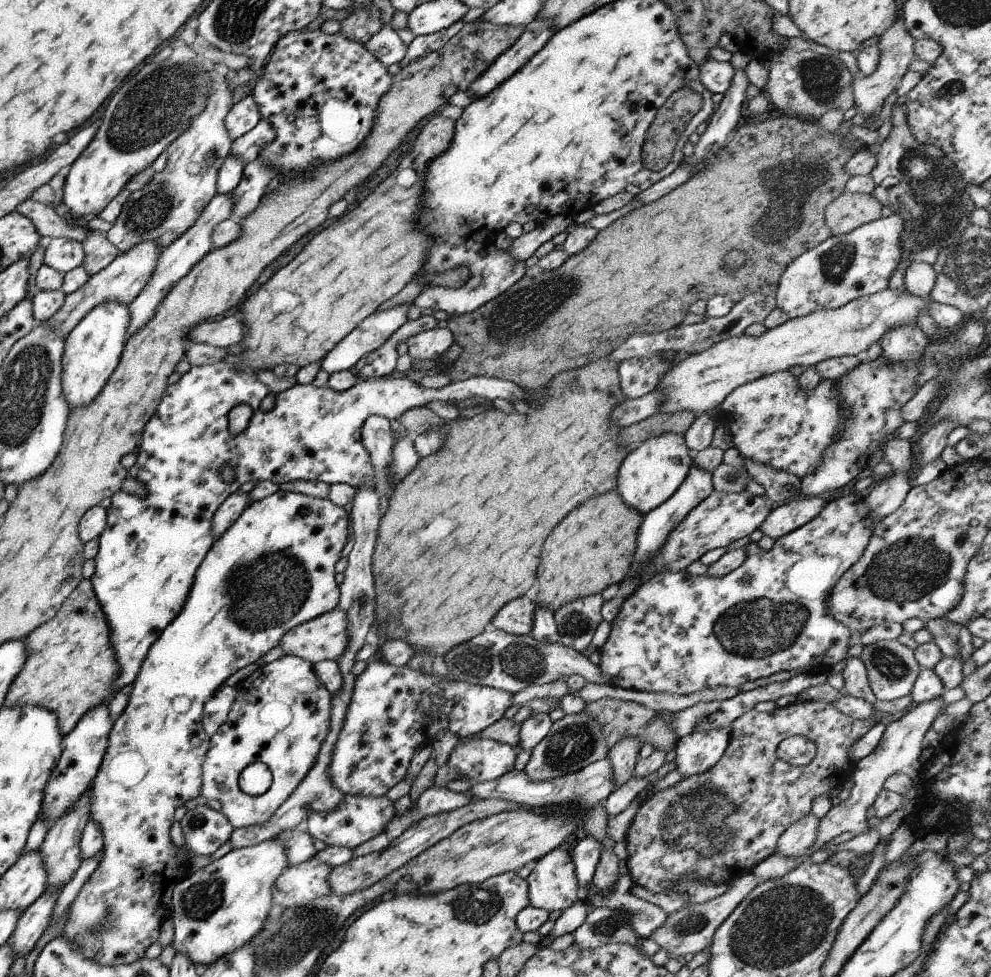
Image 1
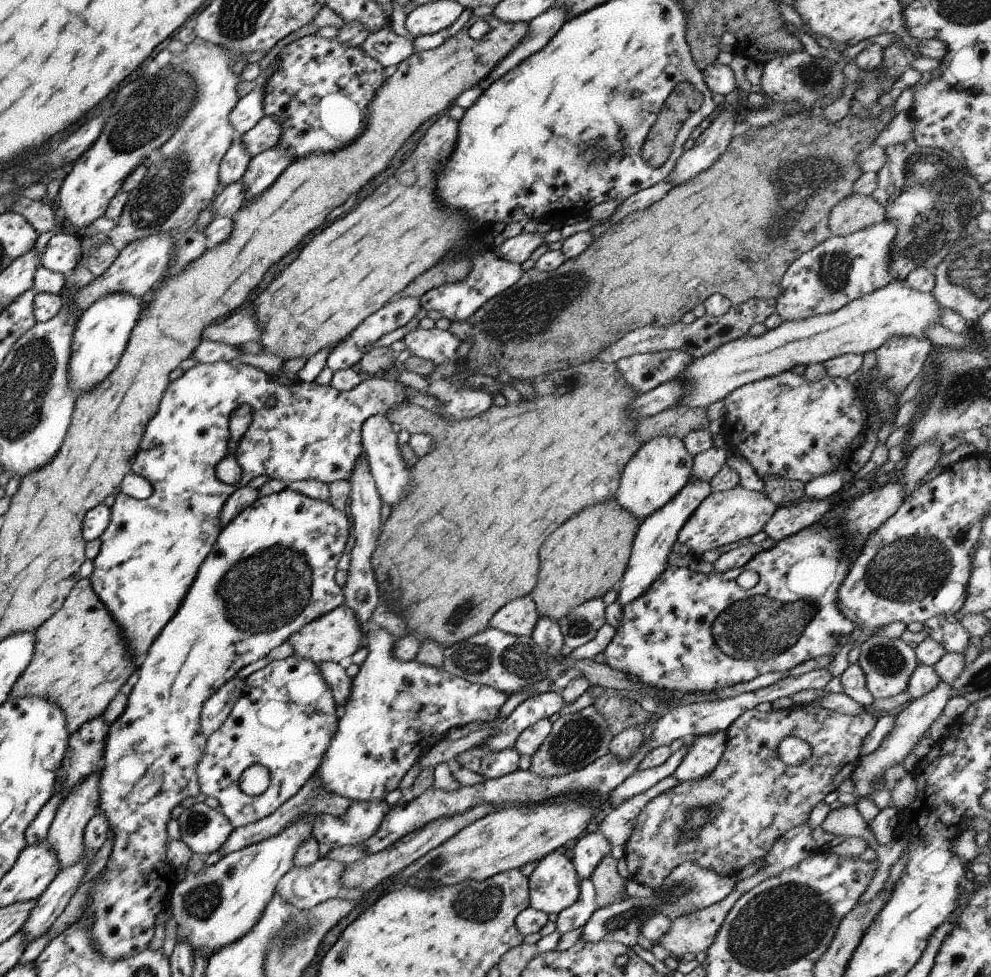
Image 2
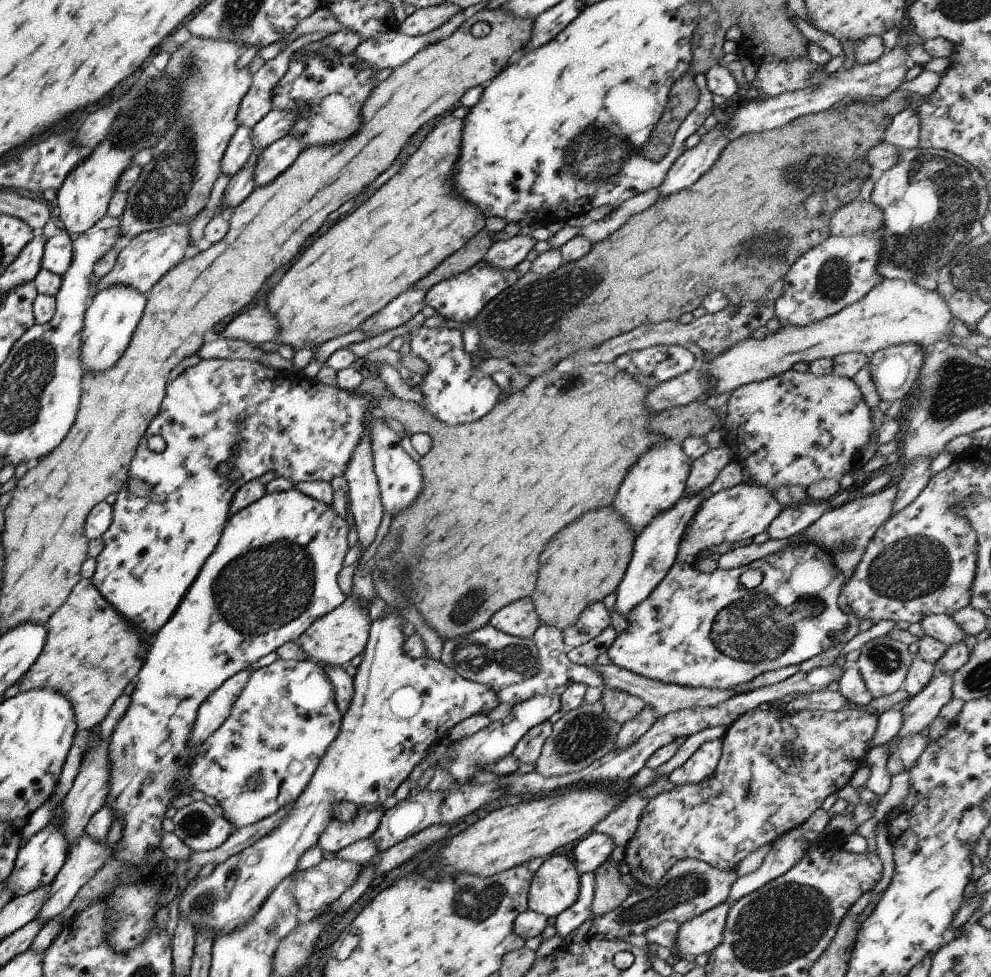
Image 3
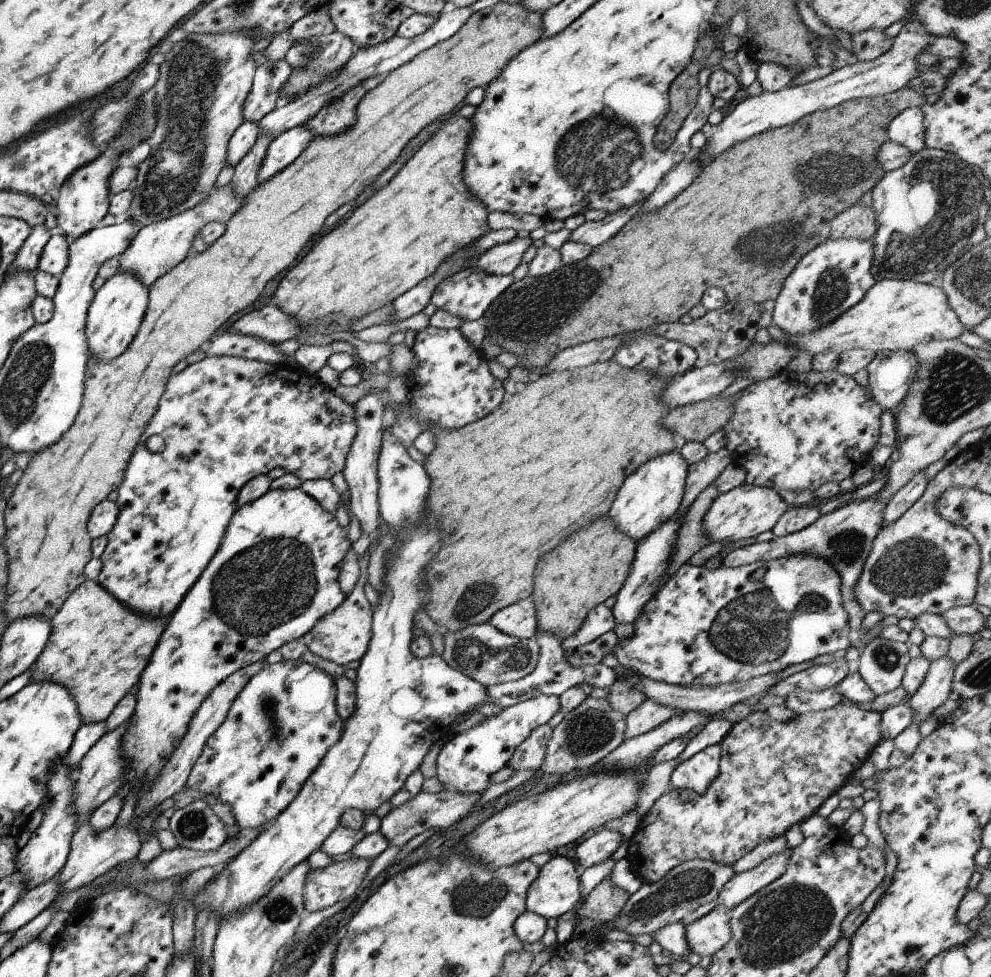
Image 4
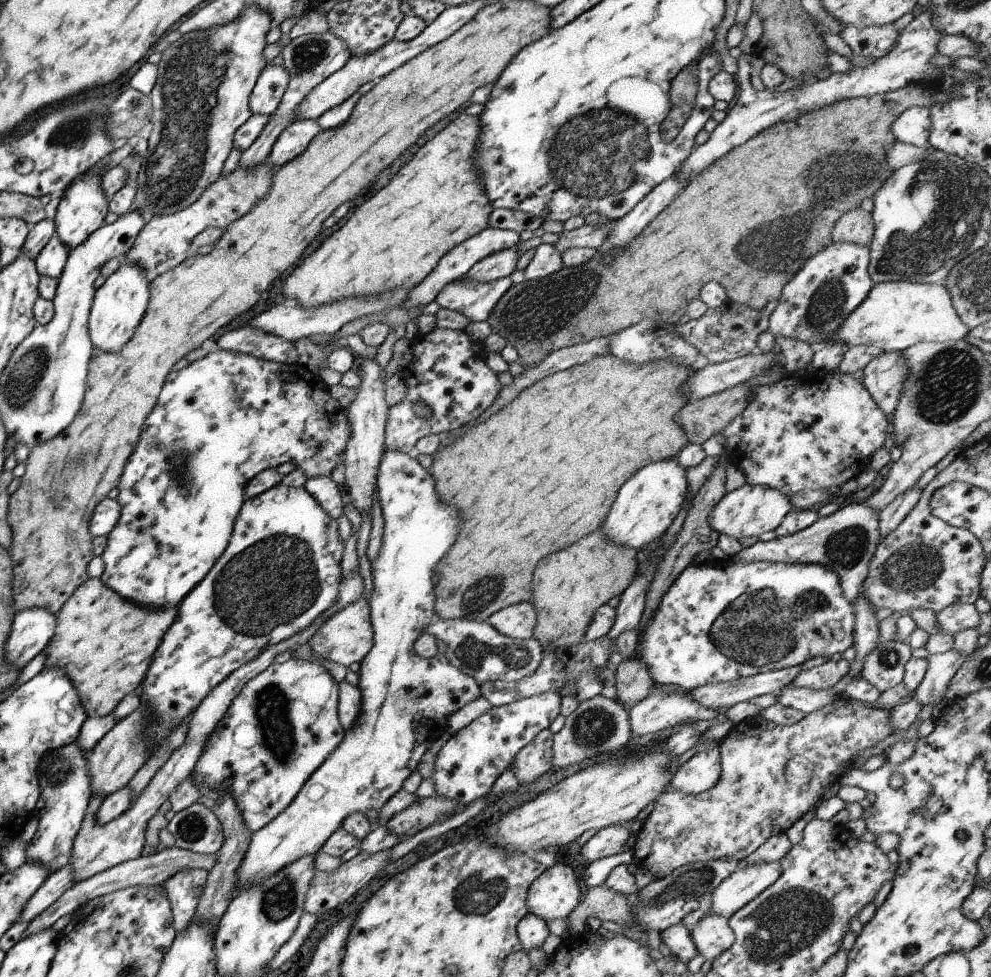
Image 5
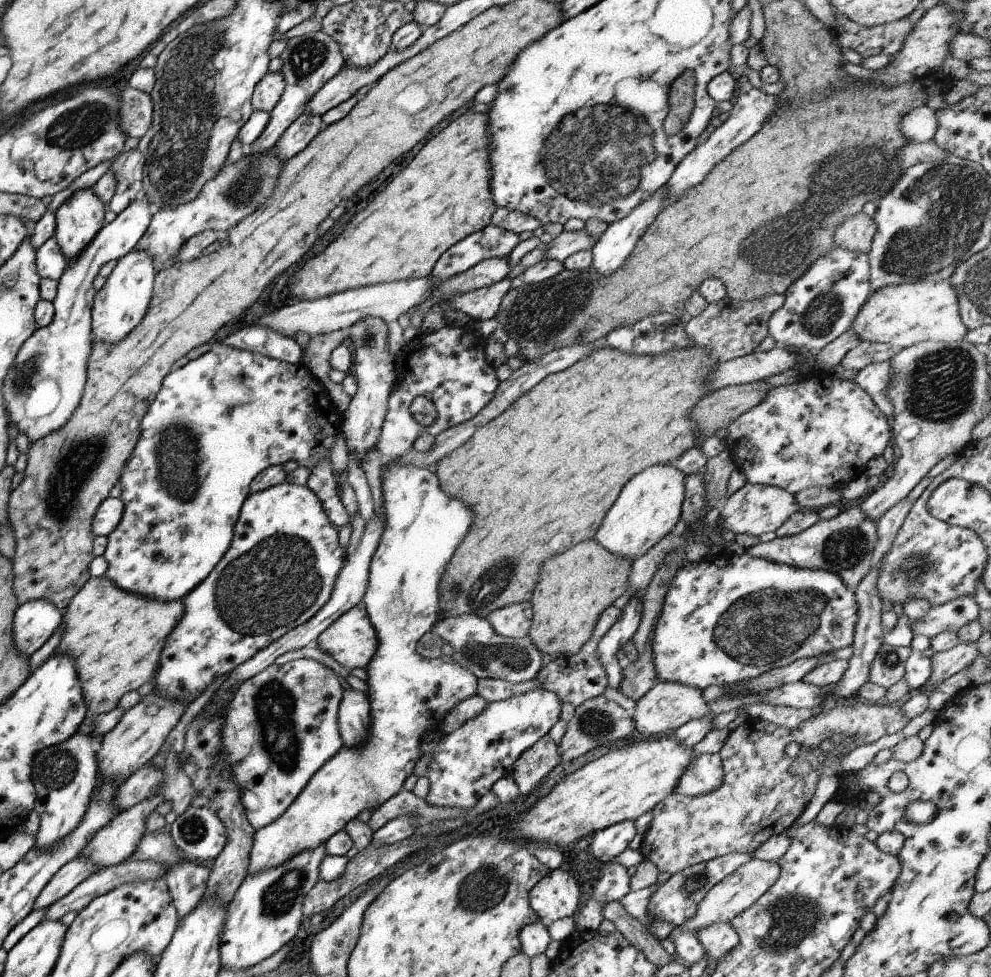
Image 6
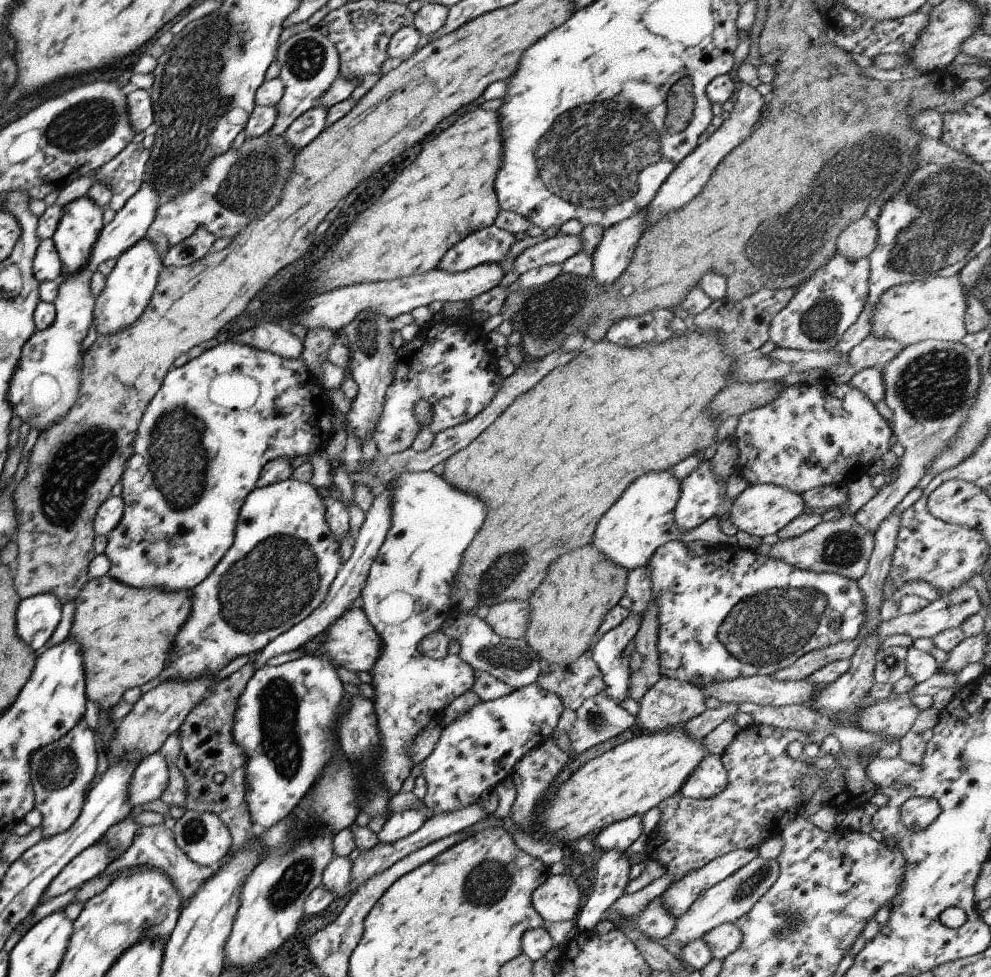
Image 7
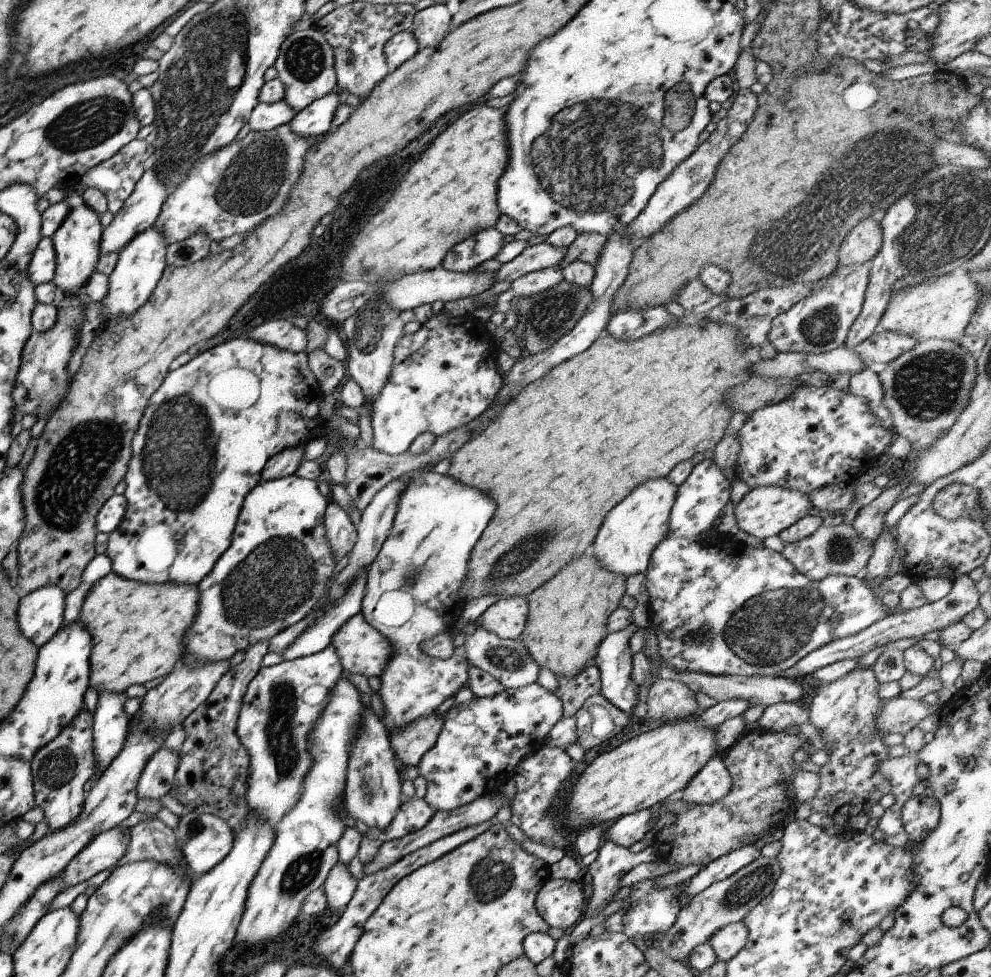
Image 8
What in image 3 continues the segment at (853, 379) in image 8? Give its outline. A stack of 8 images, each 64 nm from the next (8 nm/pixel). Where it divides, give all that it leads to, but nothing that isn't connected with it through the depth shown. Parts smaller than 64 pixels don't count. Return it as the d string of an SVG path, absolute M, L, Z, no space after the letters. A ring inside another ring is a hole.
M899 344L869 356L869 374L881 401L893 402L911 391L923 362L923 348Z

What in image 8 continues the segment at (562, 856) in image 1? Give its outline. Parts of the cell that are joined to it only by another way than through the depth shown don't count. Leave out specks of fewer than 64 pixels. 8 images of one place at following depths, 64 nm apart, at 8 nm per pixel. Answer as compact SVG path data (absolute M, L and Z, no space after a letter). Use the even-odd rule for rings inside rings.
M550 878L537 891L534 905L549 927L569 931L584 910L580 884L576 880Z

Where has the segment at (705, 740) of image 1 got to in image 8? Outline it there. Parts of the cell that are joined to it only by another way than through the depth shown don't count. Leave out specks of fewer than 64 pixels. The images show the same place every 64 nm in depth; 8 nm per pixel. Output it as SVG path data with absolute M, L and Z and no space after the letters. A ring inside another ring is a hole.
M715 754L689 779L682 799L690 805L710 805L723 798L730 788L729 773Z

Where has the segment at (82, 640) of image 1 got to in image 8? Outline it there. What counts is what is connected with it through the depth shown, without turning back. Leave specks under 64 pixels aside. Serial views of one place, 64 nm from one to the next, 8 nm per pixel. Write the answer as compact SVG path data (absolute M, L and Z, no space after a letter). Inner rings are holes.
M113 572L96 580L85 594L78 622L90 634L88 687L97 694L123 694L127 686L166 676L182 657L184 632L196 616L196 586L128 581Z

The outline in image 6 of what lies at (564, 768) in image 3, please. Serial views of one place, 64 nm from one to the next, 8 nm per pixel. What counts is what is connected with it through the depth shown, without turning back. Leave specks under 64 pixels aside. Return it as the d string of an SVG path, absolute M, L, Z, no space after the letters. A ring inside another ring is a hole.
M597 695L585 700L574 708L572 717L566 722L564 735L556 744L556 750L559 753L562 764L583 756L588 750L593 750L597 746L605 746L613 740L627 738L634 729L631 715L614 701L607 700L603 695Z

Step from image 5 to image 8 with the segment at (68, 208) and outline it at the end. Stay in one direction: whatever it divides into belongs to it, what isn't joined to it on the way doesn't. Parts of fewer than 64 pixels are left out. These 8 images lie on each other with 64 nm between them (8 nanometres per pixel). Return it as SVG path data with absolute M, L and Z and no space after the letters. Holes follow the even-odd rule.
M81 203L68 210L68 215L50 236L56 262L51 281L63 295L77 295L77 292L83 291L83 286L88 276L94 271L96 260L99 258L98 244L102 229L99 215L91 207Z

